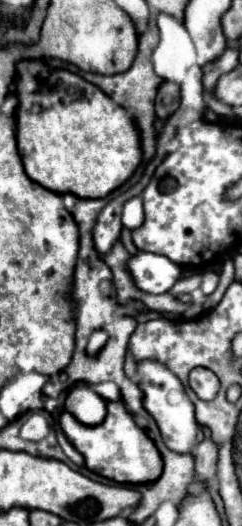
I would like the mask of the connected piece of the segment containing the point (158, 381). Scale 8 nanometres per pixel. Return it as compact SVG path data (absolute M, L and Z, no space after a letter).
M142 360L138 362L138 374L142 376L140 390L144 392L144 408L156 420L164 444L178 454L190 454L198 434L198 422L194 418L194 404L186 396L180 380L160 362L156 360Z

